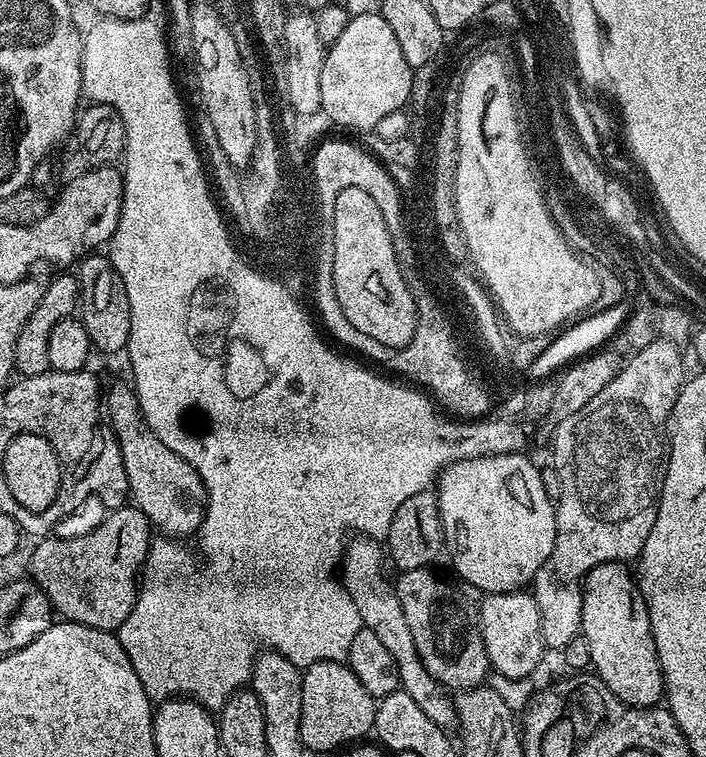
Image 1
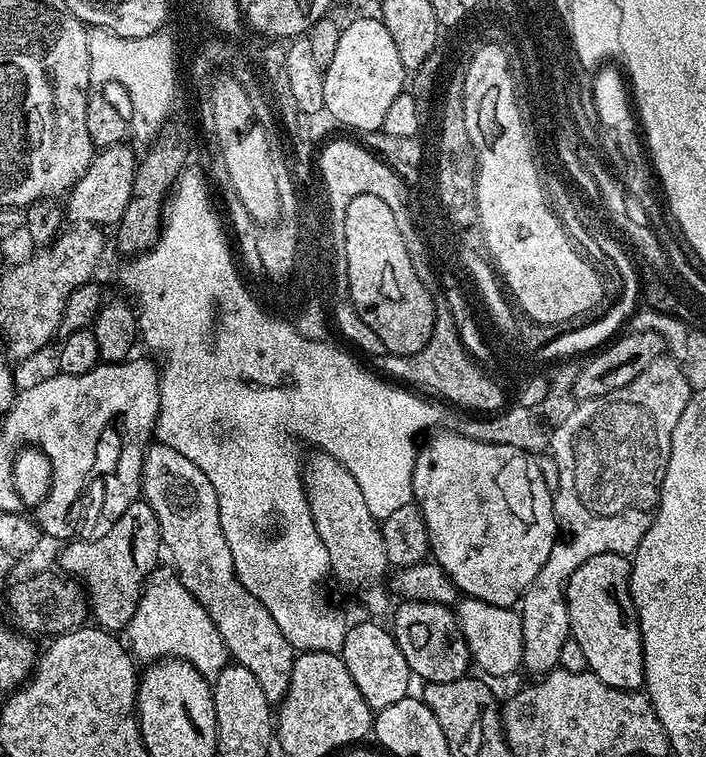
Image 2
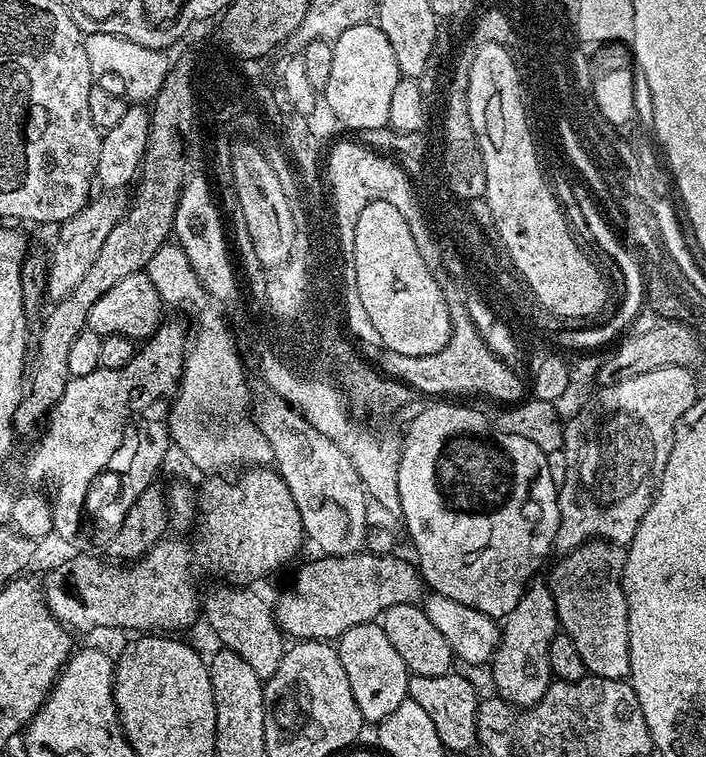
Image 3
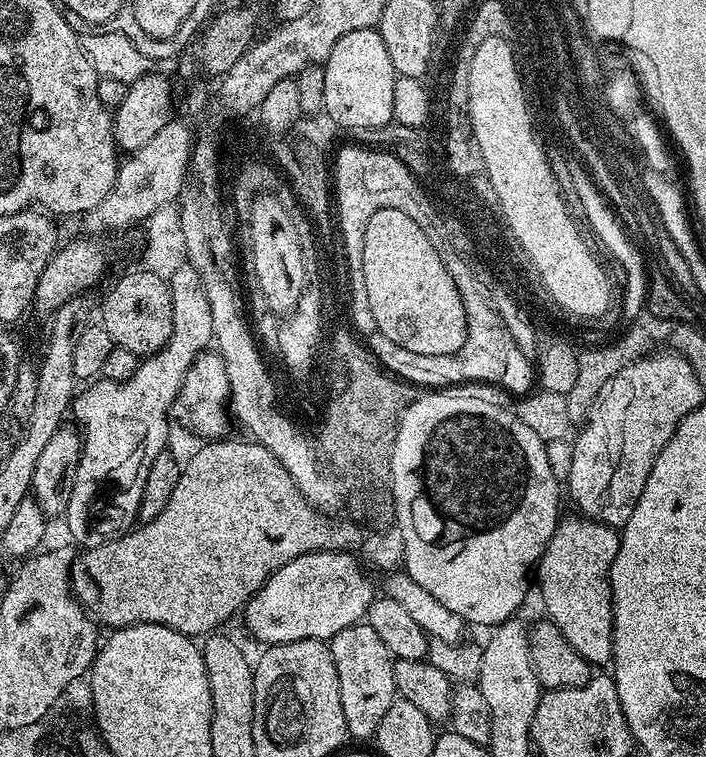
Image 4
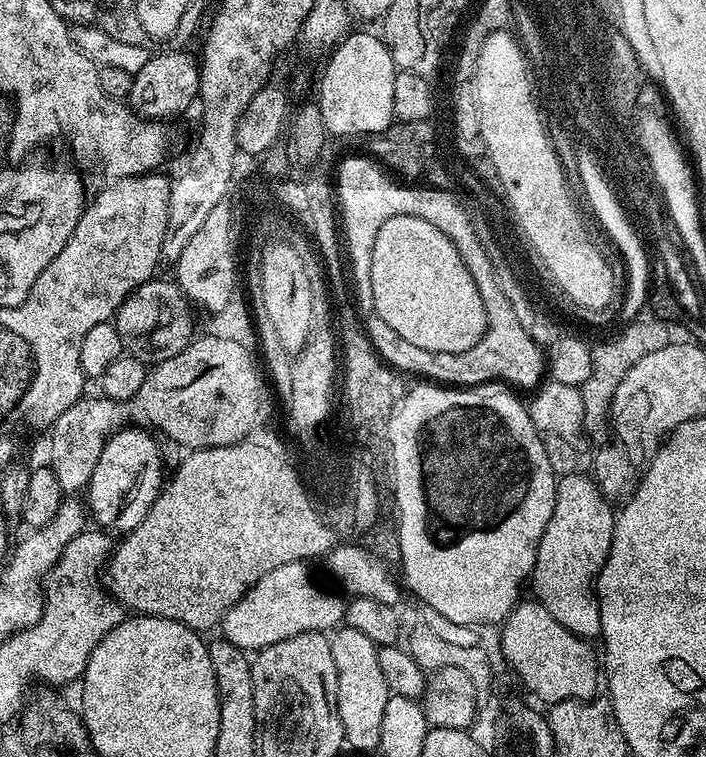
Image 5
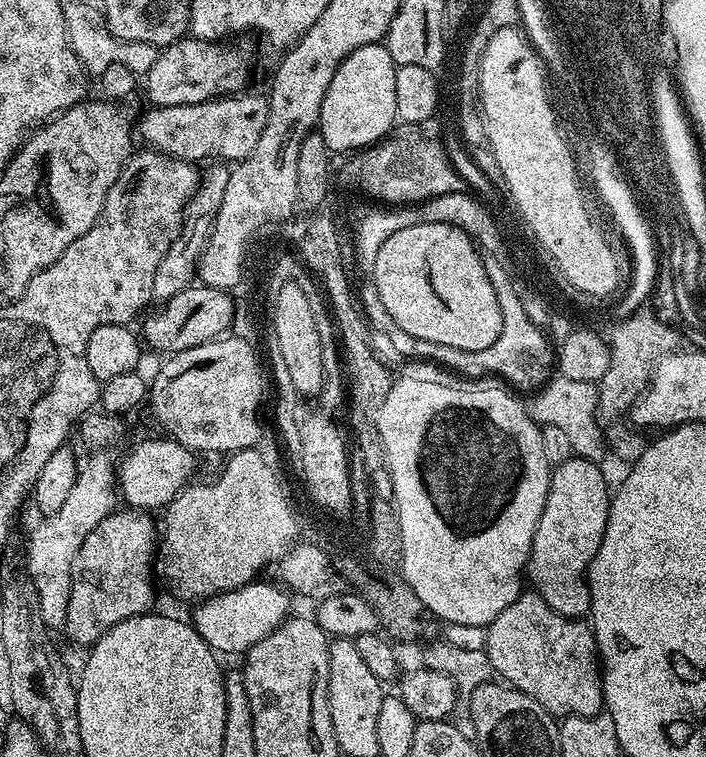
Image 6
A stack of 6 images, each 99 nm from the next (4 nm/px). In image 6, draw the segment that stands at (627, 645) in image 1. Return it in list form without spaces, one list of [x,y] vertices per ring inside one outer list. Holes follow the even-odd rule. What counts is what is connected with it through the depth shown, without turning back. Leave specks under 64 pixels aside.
[[[573,454],[569,460],[552,468],[550,486],[546,494],[546,506],[542,506],[542,518],[534,530],[534,542],[528,555],[526,580],[531,591],[541,596],[554,610],[563,616],[584,618],[589,615],[588,581],[586,573],[594,554],[602,546],[602,534],[606,534],[610,488],[604,481],[604,472],[595,460],[584,460]]]

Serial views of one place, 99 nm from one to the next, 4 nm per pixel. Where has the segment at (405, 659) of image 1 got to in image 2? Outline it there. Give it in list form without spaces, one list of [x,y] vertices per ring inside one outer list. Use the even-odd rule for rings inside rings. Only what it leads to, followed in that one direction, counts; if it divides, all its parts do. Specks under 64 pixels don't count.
[[[316,454],[309,464],[307,461],[303,465],[302,475],[318,538],[322,538],[322,546],[326,546],[331,575],[337,576],[360,599],[369,617],[387,617],[394,604],[384,585],[384,575],[390,572],[390,565],[380,533],[381,525],[370,514],[366,498],[362,498],[362,486],[358,486],[354,474],[350,474],[342,462],[323,454]]]

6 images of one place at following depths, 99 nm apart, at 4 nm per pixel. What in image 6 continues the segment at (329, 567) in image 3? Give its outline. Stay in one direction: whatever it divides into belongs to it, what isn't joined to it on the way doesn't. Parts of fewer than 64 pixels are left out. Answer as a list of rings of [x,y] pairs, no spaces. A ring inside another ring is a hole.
[[[253,582],[243,588],[235,588],[212,596],[209,600],[201,600],[195,605],[196,613],[190,617],[190,623],[197,634],[210,645],[217,654],[223,652],[247,653],[266,634],[273,632],[278,625],[289,619],[288,612],[289,593],[279,583],[260,584]]]

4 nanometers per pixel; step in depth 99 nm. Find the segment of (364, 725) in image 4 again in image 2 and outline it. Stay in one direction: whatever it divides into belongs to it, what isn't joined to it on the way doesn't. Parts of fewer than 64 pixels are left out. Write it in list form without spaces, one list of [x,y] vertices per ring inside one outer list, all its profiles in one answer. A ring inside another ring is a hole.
[[[364,618],[361,624],[353,623],[348,629],[342,649],[342,659],[346,670],[350,670],[350,678],[354,678],[354,686],[358,686],[362,698],[366,698],[374,710],[402,702],[402,698],[410,692],[408,683],[414,680],[412,671],[406,666],[406,658],[402,658],[402,650],[398,650],[398,642],[391,631],[380,624],[383,623],[372,618]]]

